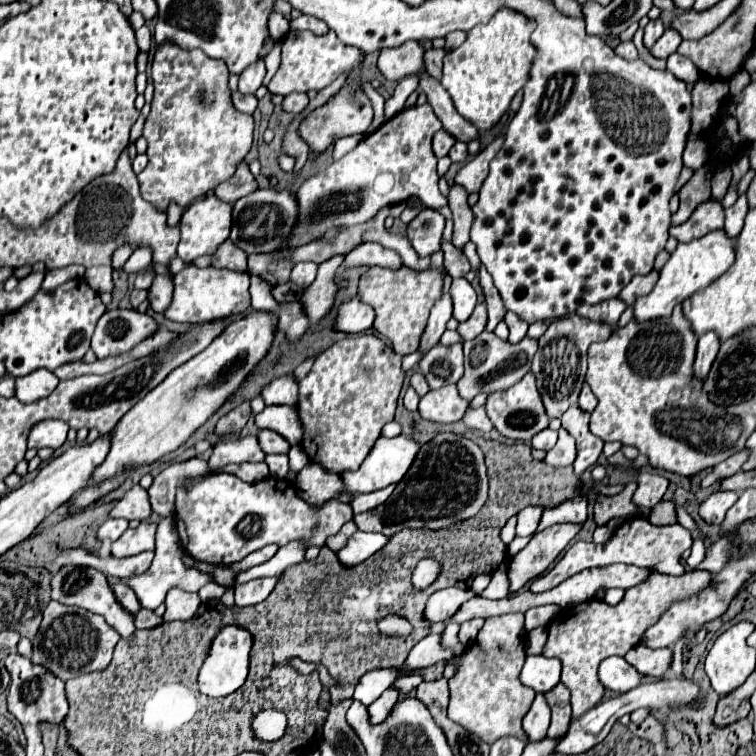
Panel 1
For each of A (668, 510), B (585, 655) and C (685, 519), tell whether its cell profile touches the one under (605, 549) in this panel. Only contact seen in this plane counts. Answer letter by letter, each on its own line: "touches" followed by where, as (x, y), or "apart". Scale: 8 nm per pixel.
A: touches (660, 524)
B: touches (667, 573)
C: touches (684, 527)

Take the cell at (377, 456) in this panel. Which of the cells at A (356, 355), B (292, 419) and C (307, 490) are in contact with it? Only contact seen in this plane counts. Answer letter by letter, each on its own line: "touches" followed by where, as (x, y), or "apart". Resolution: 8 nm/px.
A: touches (363, 459)
B: apart
C: touches (342, 482)

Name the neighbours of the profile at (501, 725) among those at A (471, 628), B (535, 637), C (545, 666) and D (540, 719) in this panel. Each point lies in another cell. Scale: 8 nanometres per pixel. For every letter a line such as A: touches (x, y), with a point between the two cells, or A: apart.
A: touches (477, 633)
B: touches (525, 643)
C: touches (521, 681)
D: touches (523, 717)

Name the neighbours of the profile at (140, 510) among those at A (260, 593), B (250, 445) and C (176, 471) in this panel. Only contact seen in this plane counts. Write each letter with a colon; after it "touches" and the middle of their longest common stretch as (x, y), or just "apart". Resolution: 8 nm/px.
A: apart
B: apart
C: touches (149, 501)

